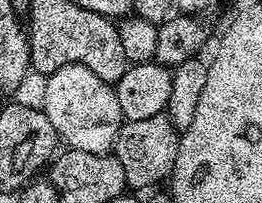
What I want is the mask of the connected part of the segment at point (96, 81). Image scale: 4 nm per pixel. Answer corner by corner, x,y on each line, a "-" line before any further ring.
65,64
57,72
46,75
41,109
49,116
49,124
70,149
94,154
106,154
114,147
117,132
123,127
121,104
117,104
115,87
101,80
97,72
89,72
81,64

